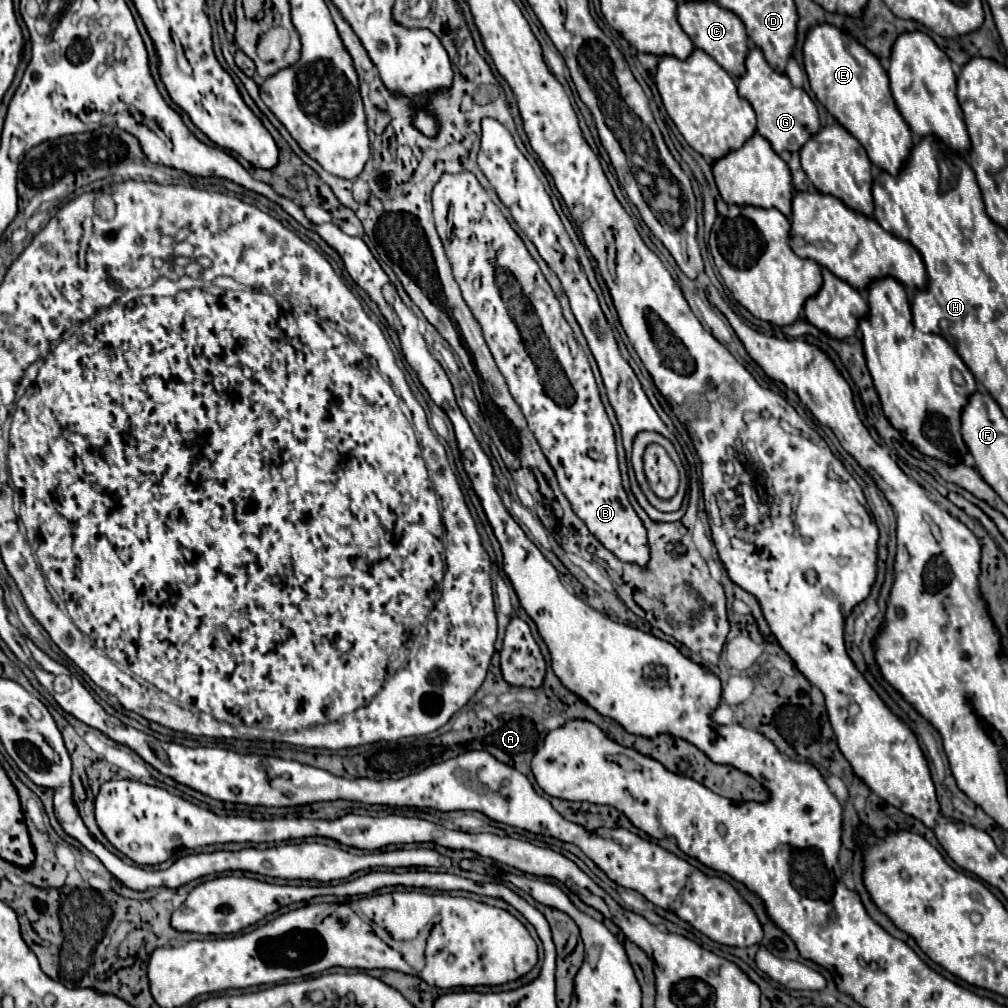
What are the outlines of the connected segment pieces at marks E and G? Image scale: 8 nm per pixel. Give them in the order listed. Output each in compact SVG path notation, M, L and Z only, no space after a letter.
M826 22L808 30L802 52L810 88L816 98L838 120L838 124L858 138L874 166L898 174L912 148L912 130L896 108L888 86L888 74L880 60L854 36Z
M754 46L748 56L746 56L746 72L736 78L738 94L746 98L754 112L756 112L756 128L758 134L762 134L772 148L780 154L784 150L788 152L798 152L802 144L820 130L820 120L818 120L818 110L810 96L802 90L792 86L786 74L776 72L764 58L762 50Z

